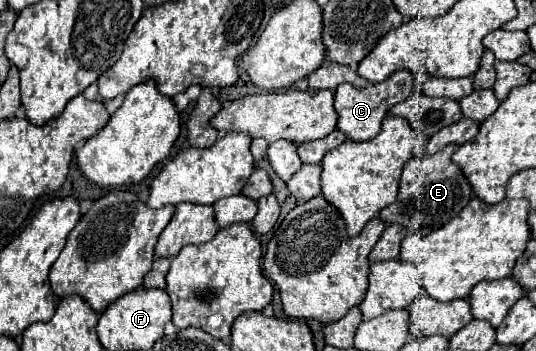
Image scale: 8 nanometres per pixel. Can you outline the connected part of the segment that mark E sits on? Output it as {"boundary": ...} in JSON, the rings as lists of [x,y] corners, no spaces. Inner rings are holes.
{"boundary":[[[448,144],[442,152],[436,152],[434,156],[412,158],[402,170],[396,202],[380,210],[378,218],[386,224],[402,224],[404,228],[408,228],[408,232],[428,234],[436,228],[442,228],[448,220],[452,220],[452,216],[458,216],[460,210],[470,202],[472,188],[462,170],[450,160],[454,150],[456,146]]]}

